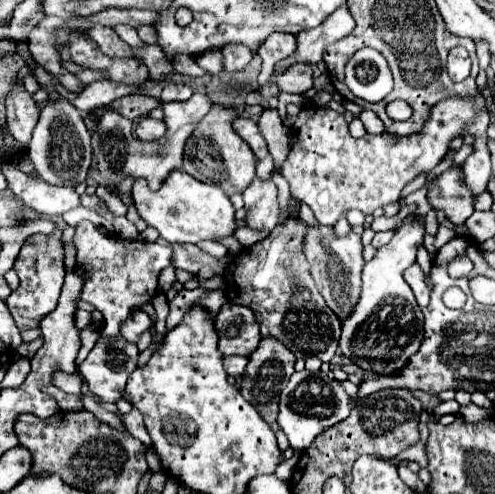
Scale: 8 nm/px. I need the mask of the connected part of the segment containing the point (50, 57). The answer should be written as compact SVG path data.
M44 18L44 20L40 20L40 22L32 28L32 32L30 32L30 36L28 36L28 46L30 46L30 52L32 52L34 60L36 60L40 66L44 66L50 74L58 76L60 82L62 82L62 86L64 86L66 90L82 92L84 86L82 86L72 74L68 74L68 72L62 68L60 60L58 60L56 42L60 42L60 40L56 38L56 28L58 28L60 24L62 24L60 18Z

